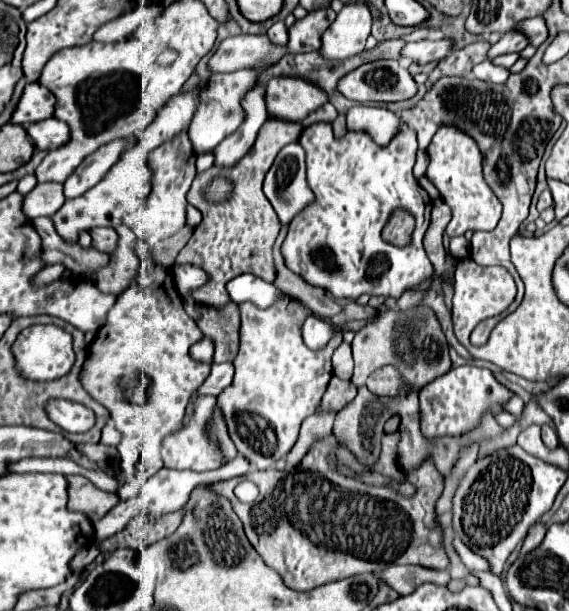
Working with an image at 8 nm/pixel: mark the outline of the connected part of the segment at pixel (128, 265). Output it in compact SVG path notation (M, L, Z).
M116 250L110 258L110 264L102 268L98 274L94 274L92 280L102 292L110 292L118 296L124 288L134 284L138 276L138 268L140 268L140 260L134 252Z

